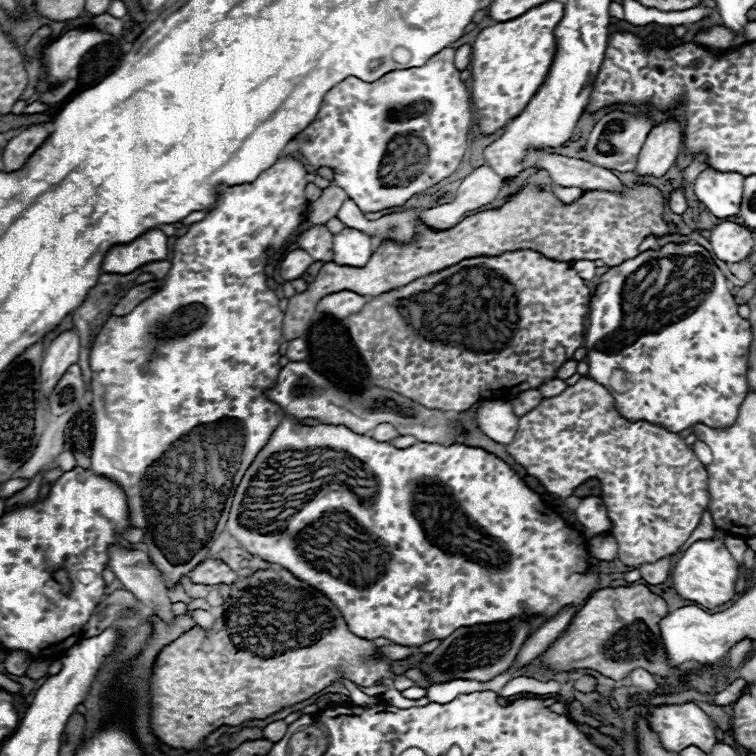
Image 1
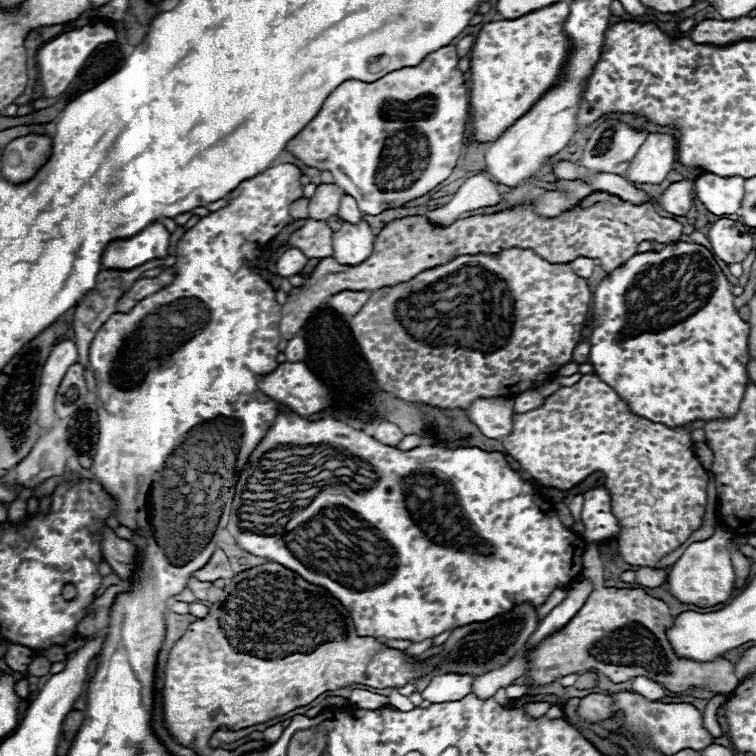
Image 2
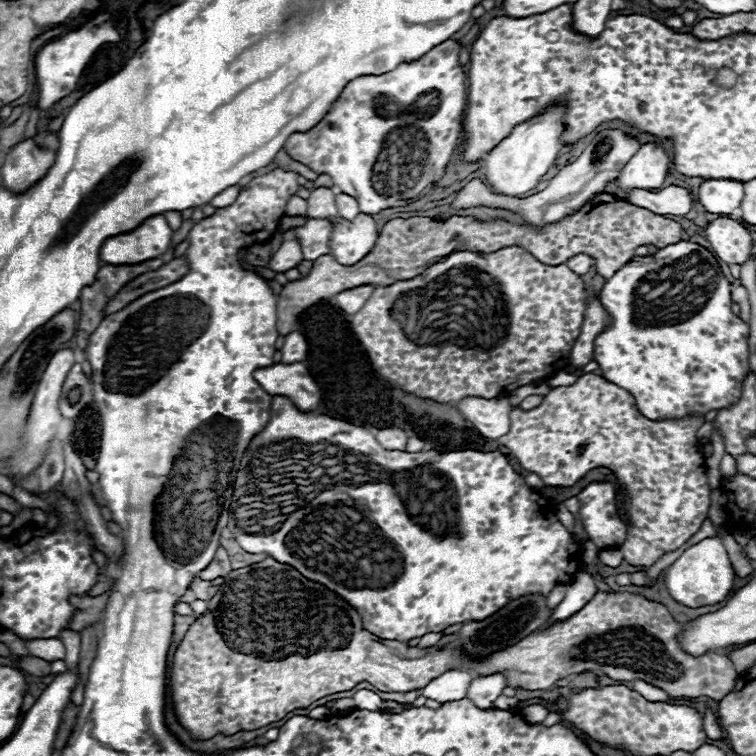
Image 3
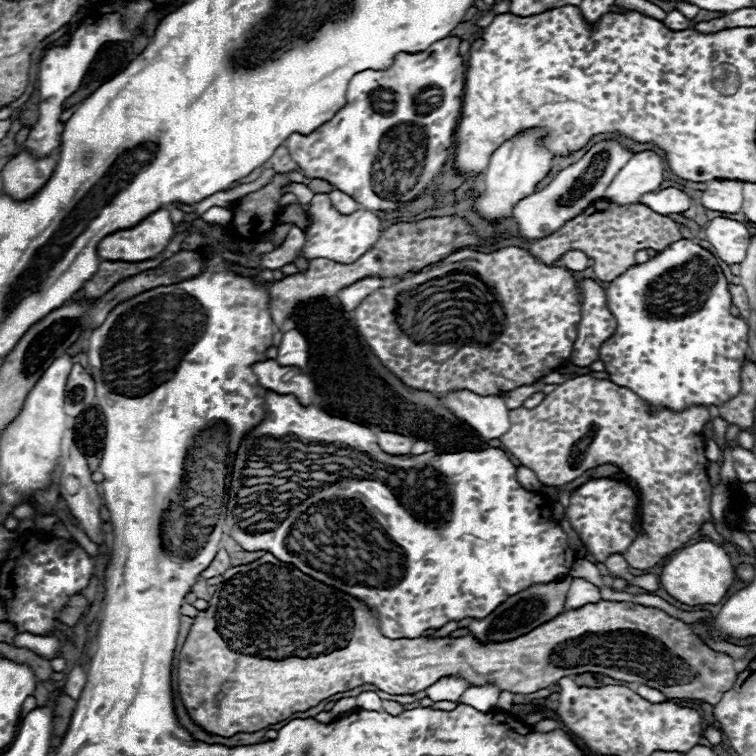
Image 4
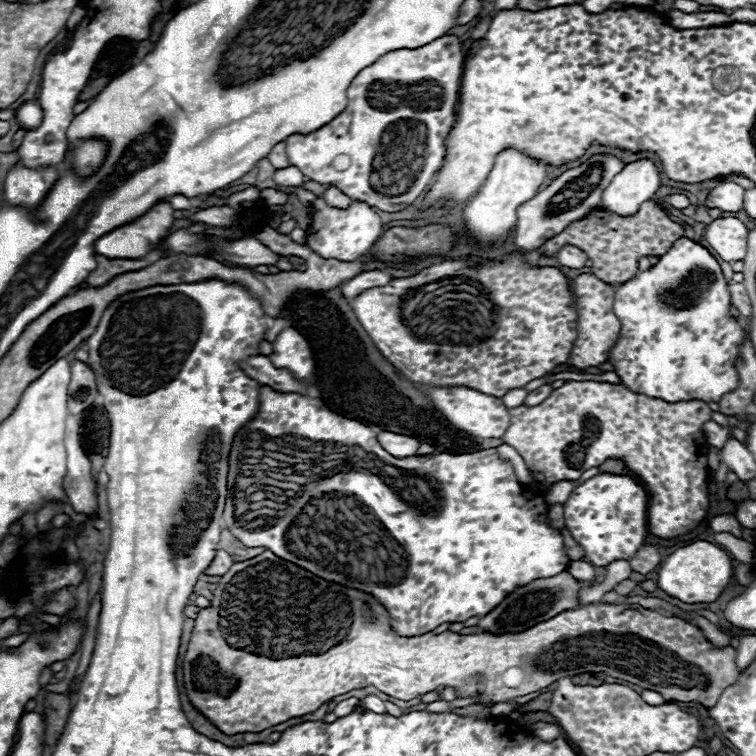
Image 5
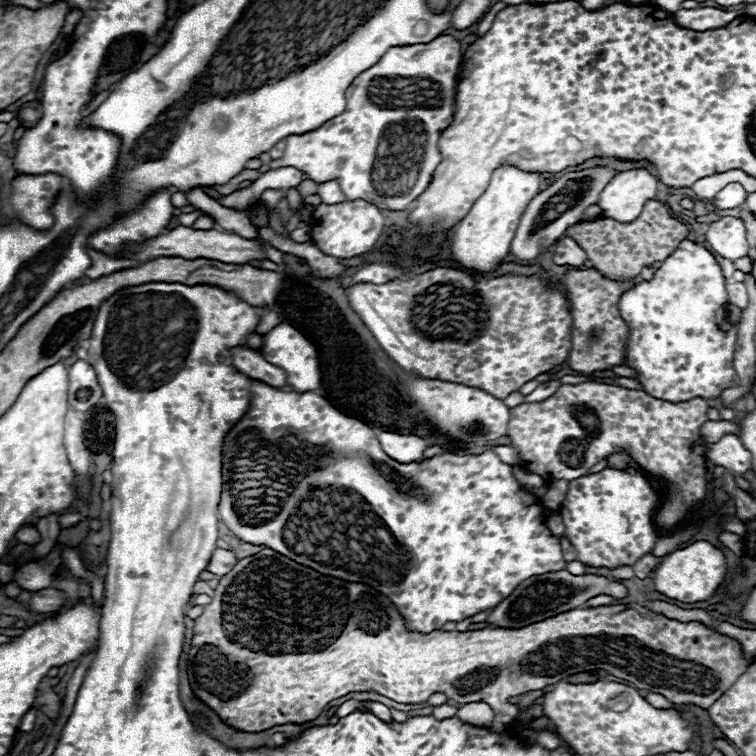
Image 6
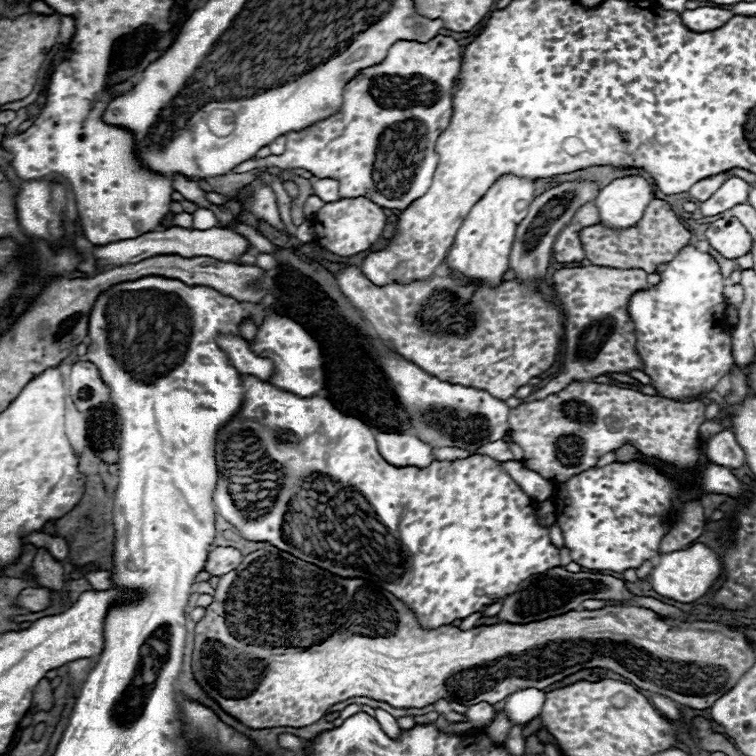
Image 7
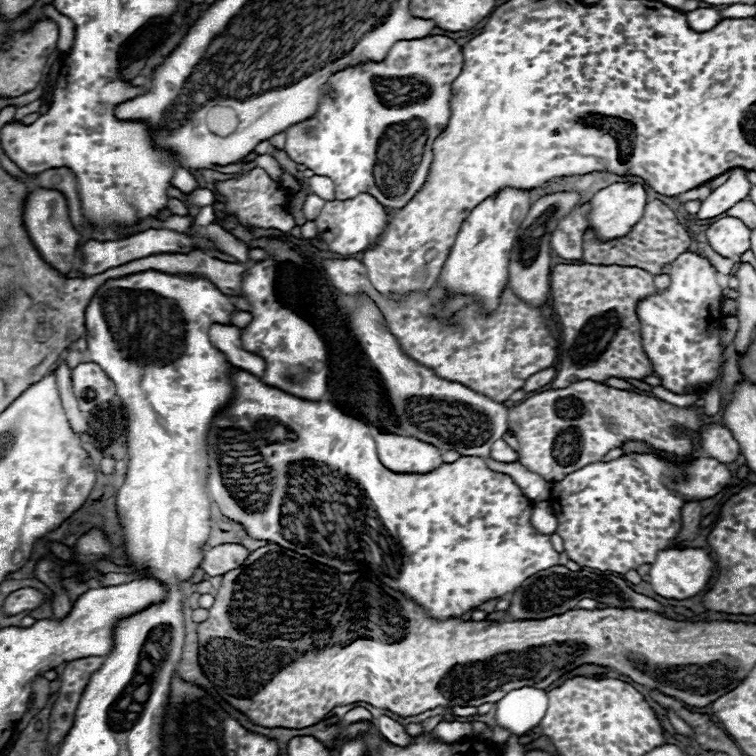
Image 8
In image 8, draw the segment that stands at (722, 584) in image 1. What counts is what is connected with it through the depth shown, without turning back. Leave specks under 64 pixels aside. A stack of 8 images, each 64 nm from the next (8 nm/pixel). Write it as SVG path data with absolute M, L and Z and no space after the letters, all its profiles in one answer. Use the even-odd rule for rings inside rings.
M666 548L656 554L656 560L650 564L650 584L656 594L664 598L676 598L684 600L694 594L698 594L710 580L714 572L714 562L702 548Z

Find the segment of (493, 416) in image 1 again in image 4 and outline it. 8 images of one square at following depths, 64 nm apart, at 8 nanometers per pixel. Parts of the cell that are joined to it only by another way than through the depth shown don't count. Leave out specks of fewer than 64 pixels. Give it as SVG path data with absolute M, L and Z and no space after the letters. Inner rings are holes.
M470 390L450 392L440 398L442 404L482 438L500 438L510 428L508 408L502 396L480 396Z

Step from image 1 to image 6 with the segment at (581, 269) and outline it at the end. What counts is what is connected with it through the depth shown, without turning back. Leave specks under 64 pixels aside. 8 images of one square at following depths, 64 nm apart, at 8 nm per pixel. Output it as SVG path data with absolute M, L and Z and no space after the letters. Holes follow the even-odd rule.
M564 236L556 246L554 246L554 262L556 264L568 264L568 266L582 266L586 262L586 252L578 246L576 240L570 236Z

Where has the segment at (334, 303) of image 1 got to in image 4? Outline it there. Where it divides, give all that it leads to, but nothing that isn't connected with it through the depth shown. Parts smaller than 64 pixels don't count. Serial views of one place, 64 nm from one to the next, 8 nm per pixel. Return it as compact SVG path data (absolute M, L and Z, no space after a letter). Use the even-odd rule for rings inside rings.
M368 276L368 278L362 278L358 282L354 282L352 286L346 286L338 292L338 300L342 302L342 306L346 310L354 310L370 292L374 292L376 288L384 286L384 278L378 278L378 276Z

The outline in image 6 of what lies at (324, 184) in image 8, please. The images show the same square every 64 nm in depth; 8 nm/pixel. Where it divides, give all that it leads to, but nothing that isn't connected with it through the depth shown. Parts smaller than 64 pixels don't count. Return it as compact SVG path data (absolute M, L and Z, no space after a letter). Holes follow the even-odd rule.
M336 180L330 182L320 182L318 184L318 192L316 192L324 204L338 204L342 200L346 200L346 196L342 196L342 190L338 186Z

